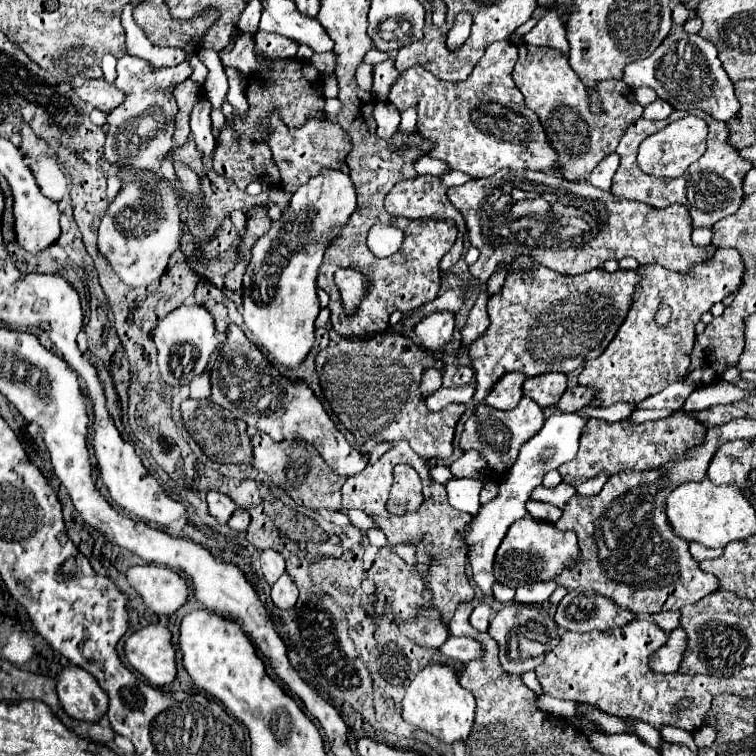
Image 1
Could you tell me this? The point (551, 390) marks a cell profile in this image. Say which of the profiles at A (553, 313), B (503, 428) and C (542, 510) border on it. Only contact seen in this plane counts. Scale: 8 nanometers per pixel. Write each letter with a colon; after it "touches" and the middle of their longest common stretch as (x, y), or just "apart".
A: touches (547, 373)
B: touches (534, 401)
C: apart

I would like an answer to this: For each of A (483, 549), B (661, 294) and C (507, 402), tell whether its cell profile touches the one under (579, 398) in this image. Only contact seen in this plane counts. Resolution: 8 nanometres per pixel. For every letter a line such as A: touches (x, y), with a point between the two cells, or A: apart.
A: touches (567, 412)
B: touches (590, 387)
C: apart

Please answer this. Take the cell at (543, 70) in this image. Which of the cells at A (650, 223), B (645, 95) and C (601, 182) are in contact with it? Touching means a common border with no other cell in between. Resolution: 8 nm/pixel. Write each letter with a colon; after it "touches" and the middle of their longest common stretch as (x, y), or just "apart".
A: touches (568, 180)
B: touches (635, 99)
C: touches (598, 163)

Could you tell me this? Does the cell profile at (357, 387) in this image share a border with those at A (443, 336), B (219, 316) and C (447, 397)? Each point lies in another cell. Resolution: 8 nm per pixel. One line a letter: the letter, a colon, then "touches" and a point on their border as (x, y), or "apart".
A: touches (425, 349)
B: apart
C: touches (442, 408)

